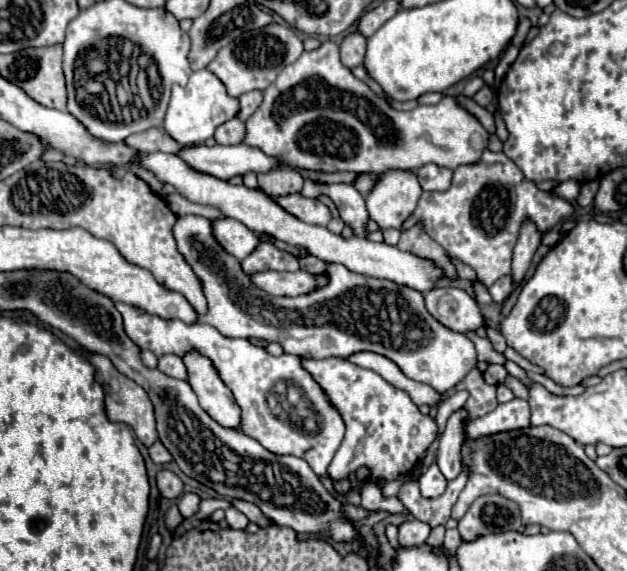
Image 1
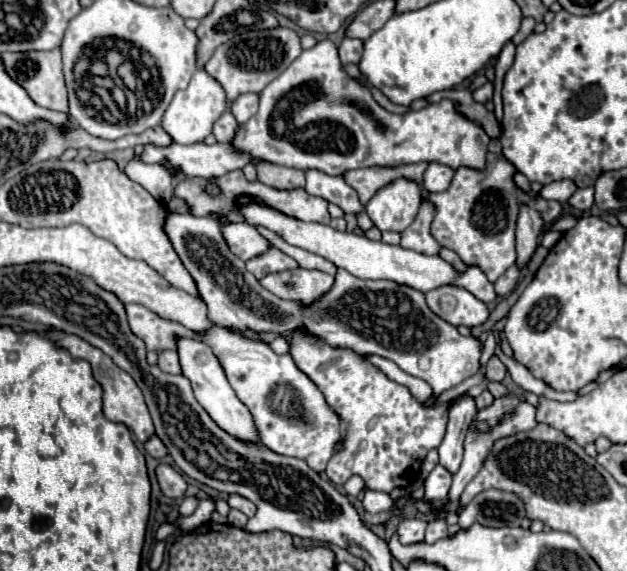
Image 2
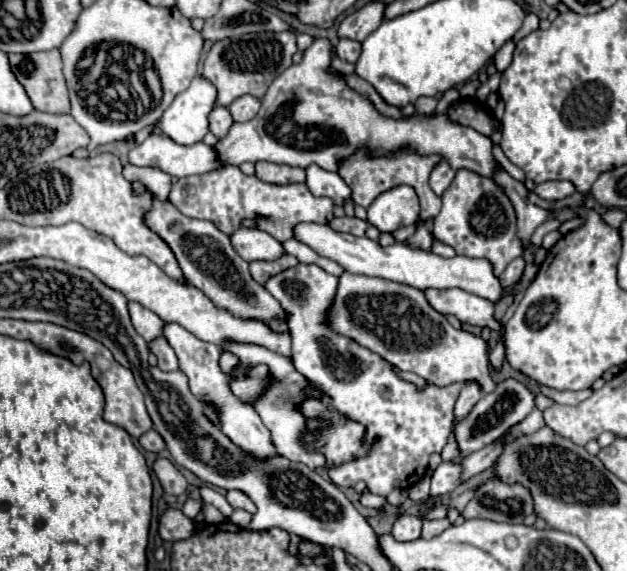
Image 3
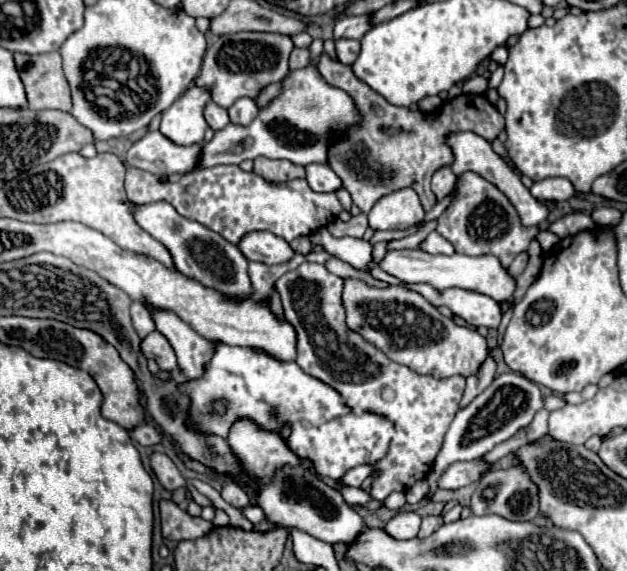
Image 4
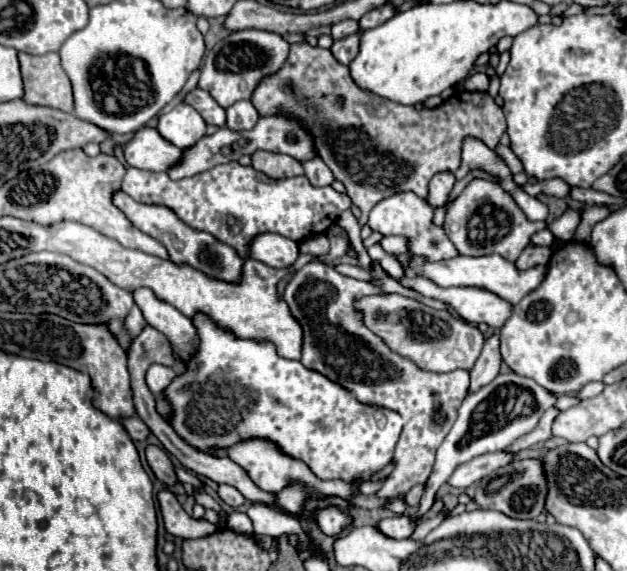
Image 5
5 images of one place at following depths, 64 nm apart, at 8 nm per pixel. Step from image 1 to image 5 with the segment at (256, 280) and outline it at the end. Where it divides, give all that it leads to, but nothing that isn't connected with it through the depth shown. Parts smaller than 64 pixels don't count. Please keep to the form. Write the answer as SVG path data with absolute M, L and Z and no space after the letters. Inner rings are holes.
M310 262L286 284L284 300L304 332L300 362L306 368L328 376L328 380L352 392L362 404L388 408L402 416L404 428L392 456L394 470L376 492L380 498L392 498L406 494L416 484L426 484L432 472L436 448L456 422L458 408L468 394L470 374L466 370L454 370L448 374L426 372L414 362L394 354L362 324L362 316L352 308L354 300L378 292L380 290L372 284L342 276L328 264Z

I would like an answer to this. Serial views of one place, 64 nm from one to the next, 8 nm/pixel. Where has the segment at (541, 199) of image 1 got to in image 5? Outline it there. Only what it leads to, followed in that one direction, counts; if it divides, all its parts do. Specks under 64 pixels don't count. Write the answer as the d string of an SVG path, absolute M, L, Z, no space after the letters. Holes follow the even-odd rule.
M474 178L466 184L462 194L446 210L442 228L446 236L452 240L452 244L456 246L458 254L464 256L500 254L502 258L514 262L520 256L520 252L530 244L530 236L546 228L546 224L526 220L518 204L496 182Z

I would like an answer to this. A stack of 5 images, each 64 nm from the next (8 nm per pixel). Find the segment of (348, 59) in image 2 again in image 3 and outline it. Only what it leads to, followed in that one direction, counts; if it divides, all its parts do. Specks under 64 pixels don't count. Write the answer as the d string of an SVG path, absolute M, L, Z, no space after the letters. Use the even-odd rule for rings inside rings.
M342 38L340 44L336 46L336 54L340 60L346 60L346 62L356 62L360 58L360 52L362 52L362 44L356 42L356 40L348 40L348 38Z

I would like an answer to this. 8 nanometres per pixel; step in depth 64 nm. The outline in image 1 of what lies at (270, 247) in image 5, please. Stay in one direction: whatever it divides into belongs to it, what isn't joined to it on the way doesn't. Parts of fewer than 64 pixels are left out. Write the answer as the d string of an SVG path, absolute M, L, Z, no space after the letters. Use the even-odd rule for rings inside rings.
M232 218L212 220L212 234L216 236L216 242L238 260L244 260L260 244L252 230Z

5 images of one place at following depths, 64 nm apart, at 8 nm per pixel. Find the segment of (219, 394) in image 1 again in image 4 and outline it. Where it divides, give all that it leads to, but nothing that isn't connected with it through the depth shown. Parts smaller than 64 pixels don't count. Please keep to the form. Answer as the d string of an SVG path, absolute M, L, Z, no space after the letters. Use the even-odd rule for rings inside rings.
M152 310L156 330L166 336L170 346L178 356L178 368L186 374L188 380L198 380L212 360L214 344L198 336L188 324L184 324L176 314L166 310ZM246 416L232 424L228 432L228 444L246 470L262 482L270 482L274 470L284 464L300 464L296 454L280 440L276 432L260 428Z

